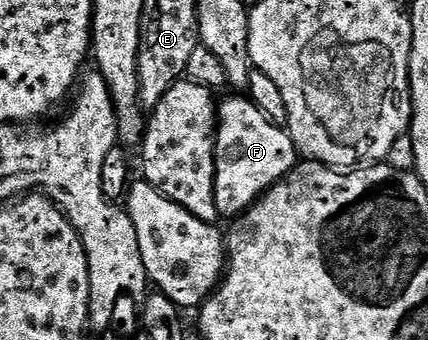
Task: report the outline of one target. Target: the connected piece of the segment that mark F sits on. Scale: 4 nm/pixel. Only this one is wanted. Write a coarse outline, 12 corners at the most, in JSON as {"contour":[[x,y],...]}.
{"contour":[[245,96],[218,107],[215,202],[244,214],[299,161]]}

